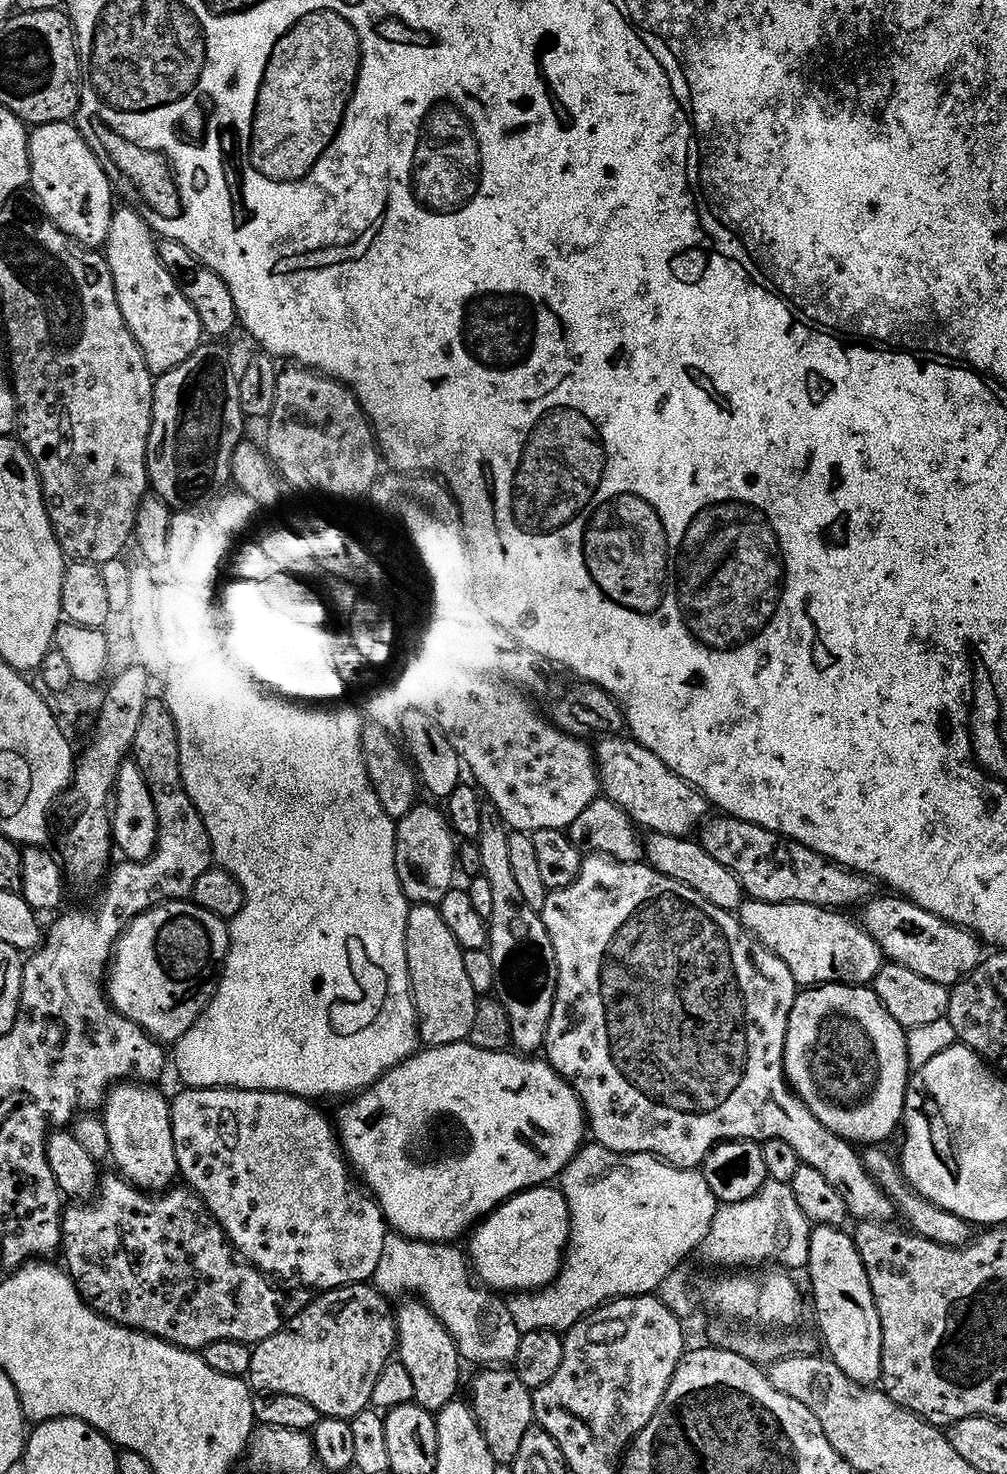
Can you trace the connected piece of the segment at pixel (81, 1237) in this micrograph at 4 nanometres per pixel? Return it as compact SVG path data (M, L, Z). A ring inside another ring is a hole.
M108 1176L105 1180L103 1177L99 1181L98 1191L91 1202L84 1202L76 1206L80 1208L65 1207L62 1212L62 1244L65 1249L68 1247L69 1265L67 1264L67 1267L70 1269L72 1279L76 1281L76 1287L85 1297L91 1298L97 1305L100 1305L107 1302L108 1292L113 1292L116 1296L124 1296L122 1317L120 1318L125 1327L147 1332L149 1335L167 1340L168 1343L176 1344L188 1351L201 1351L211 1344L223 1341L222 1333L230 1322L232 1322L230 1334L238 1336L239 1325L245 1329L247 1341L252 1344L259 1343L264 1337L272 1336L278 1330L278 1323L276 1324L271 1314L277 1312L279 1305L274 1301L274 1294L270 1292L270 1288L266 1286L269 1277L255 1267L237 1259L231 1241L225 1235L221 1225L213 1219L211 1212L197 1194L192 1192L191 1189L178 1186L169 1189L164 1195L155 1196L137 1188L135 1184L129 1184L123 1178L113 1176Z

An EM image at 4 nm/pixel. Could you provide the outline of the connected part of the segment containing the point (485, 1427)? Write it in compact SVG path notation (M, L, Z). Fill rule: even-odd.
M484 1370L480 1377L472 1384L472 1396L476 1399L474 1403L475 1417L482 1429L482 1436L488 1441L488 1447L497 1458L503 1456L515 1457L520 1451L520 1443L528 1428L534 1424L534 1409L532 1407L533 1393L521 1382L520 1377L512 1370Z

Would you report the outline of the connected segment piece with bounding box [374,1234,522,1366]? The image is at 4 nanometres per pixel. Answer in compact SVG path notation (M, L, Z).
M399 1234L389 1235L378 1262L374 1277L377 1289L389 1297L399 1292L417 1292L419 1299L428 1305L433 1314L450 1330L456 1348L465 1361L480 1366L504 1366L515 1361L520 1345L521 1331L507 1315L488 1312L488 1304L479 1292L472 1288L468 1276L460 1268L447 1268L444 1256L436 1252L437 1245L427 1240L409 1240Z

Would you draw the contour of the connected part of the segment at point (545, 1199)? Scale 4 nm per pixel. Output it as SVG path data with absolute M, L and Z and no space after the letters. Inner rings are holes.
M559 1187L532 1188L510 1197L472 1236L472 1264L480 1275L479 1283L512 1293L549 1287L566 1259L569 1235L568 1201Z

